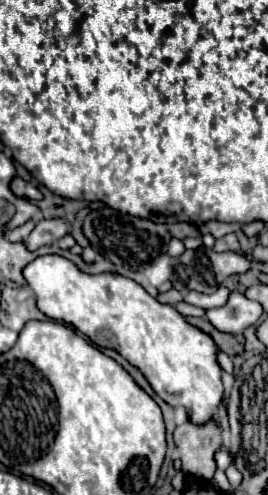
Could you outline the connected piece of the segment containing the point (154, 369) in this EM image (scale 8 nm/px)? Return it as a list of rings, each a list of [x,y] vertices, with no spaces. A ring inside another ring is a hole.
[[[60,255],[38,257],[24,269],[24,279],[28,281],[30,289],[36,293],[38,309],[44,315],[56,321],[70,323],[76,331],[86,335],[94,345],[102,349],[118,351],[130,365],[140,369],[140,373],[146,377],[146,381],[152,385],[154,393],[160,399],[164,399],[174,409],[182,405],[188,413],[188,419],[194,425],[206,425],[214,417],[224,395],[222,369],[216,361],[218,347],[210,335],[190,325],[174,307],[158,303],[132,279],[126,279],[122,275],[112,275],[112,273],[86,275],[72,261]]]

